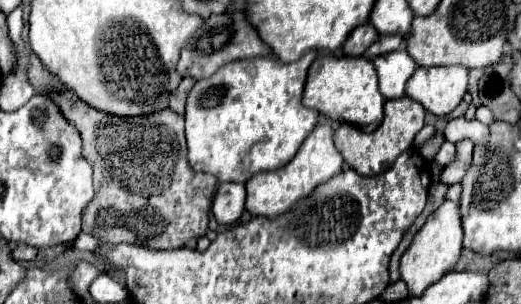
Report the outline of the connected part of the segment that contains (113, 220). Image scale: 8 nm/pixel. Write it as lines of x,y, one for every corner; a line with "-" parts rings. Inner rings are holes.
63,89
45,91
53,103
61,109
65,119
77,127
83,141
83,157
93,167
95,197
83,211
83,231
99,239
99,249
117,247
121,243
143,245
149,249
179,249
187,239
201,237
207,233
211,201
217,179
213,175
195,173
187,163
187,143
183,133
183,117
171,109
161,109
153,115
117,117
101,113
73,95
65,95

